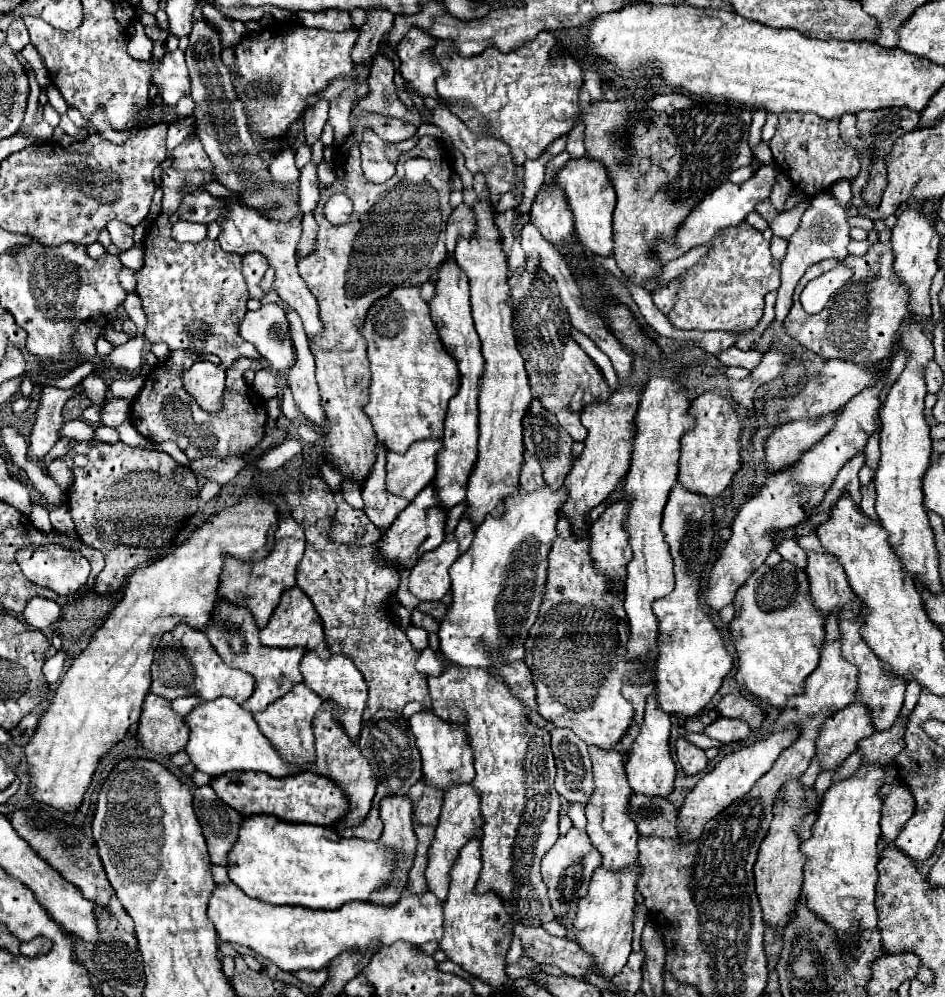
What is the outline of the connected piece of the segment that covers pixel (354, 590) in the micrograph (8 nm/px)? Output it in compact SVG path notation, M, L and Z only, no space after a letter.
M309 477L303 491L299 491L295 483L289 483L285 487L285 499L293 509L295 521L303 527L307 541L305 555L297 567L297 587L307 593L321 615L325 643L331 653L349 657L365 677L369 699L363 711L363 721L369 721L379 709L401 713L411 701L431 707L427 681L415 671L419 653L413 649L407 635L393 623L389 611L383 609L383 601L399 589L401 579L397 569L377 557L377 545L355 547L329 541L329 529L337 505L327 483L323 485L319 479L315 481Z

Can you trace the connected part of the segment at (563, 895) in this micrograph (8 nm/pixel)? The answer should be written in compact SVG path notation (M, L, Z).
M571 827L563 837L557 839L557 843L551 847L551 851L541 861L541 875L545 885L549 883L549 899L551 907L557 917L563 917L567 931L573 931L573 919L577 913L577 901L587 893L589 881L595 873L595 869L601 867L601 853L593 849L589 837L585 831Z

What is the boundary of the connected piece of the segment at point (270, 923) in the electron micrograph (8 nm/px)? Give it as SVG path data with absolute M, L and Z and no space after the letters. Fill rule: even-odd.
M223 883L215 885L207 913L221 941L243 945L289 973L299 969L325 969L331 959L341 955L341 951L365 951L371 941L391 945L397 939L403 939L421 947L427 941L441 941L443 935L441 903L429 891L425 895L405 895L393 907L349 901L349 905L341 905L341 909L335 911L313 911L291 905L275 907L247 897L233 883Z

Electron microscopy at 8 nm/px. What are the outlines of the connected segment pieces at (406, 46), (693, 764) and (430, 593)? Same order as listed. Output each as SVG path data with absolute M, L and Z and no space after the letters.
M411 29L399 43L397 55L401 61L401 75L405 83L421 97L433 97L435 101L443 103L435 89L437 77L443 75L443 67L433 57L435 45L437 39L433 39L421 29Z
M679 737L675 747L677 747L677 761L681 763L681 767L687 775L695 775L707 767L705 751L695 747L693 743L689 743L685 737Z
M445 541L431 553L419 557L409 573L409 591L419 601L439 601L449 589L449 567L459 557L457 541Z

